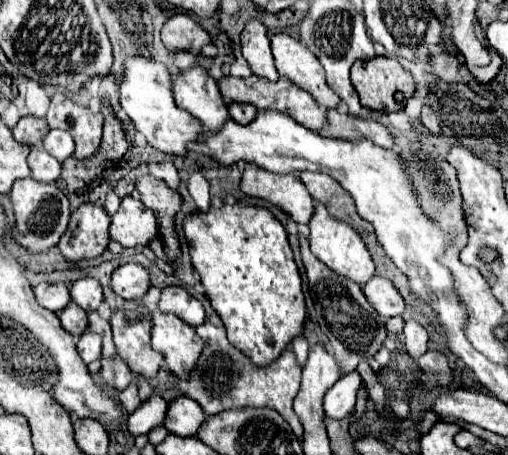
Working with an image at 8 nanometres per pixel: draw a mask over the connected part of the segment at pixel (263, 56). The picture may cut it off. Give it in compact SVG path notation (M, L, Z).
M252 17L246 23L240 35L240 41L242 41L242 55L252 67L252 73L258 77L276 81L280 75L274 67L274 57L270 51L270 39L268 39L266 25L258 17Z

